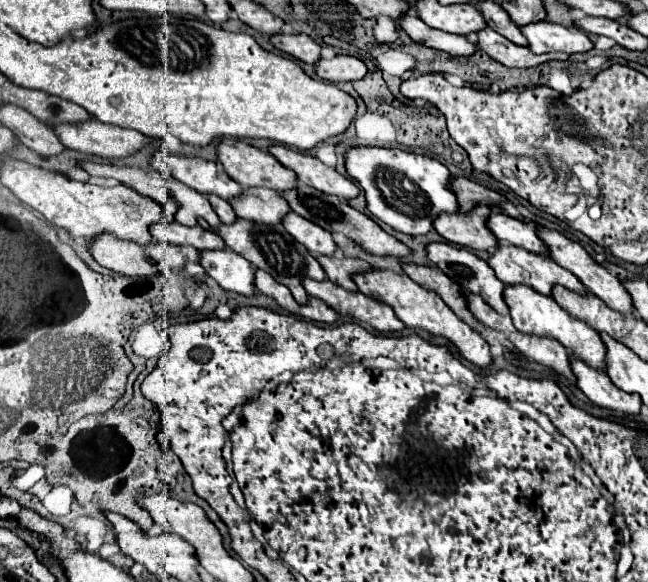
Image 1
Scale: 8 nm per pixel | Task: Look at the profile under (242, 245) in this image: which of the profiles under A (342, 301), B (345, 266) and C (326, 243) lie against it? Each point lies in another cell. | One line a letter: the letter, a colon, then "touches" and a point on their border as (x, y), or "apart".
A: touches (314, 280)
B: touches (322, 267)
C: touches (298, 241)

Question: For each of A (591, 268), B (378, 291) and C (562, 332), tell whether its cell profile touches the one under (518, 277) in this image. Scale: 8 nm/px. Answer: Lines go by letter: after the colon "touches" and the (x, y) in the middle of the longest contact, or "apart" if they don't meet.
A: touches (571, 273)
B: apart
C: touches (530, 288)

